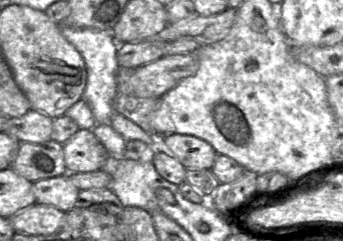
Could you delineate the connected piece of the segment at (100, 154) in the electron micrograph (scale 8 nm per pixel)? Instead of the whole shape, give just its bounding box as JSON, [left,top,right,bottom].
[63,129,108,173]

